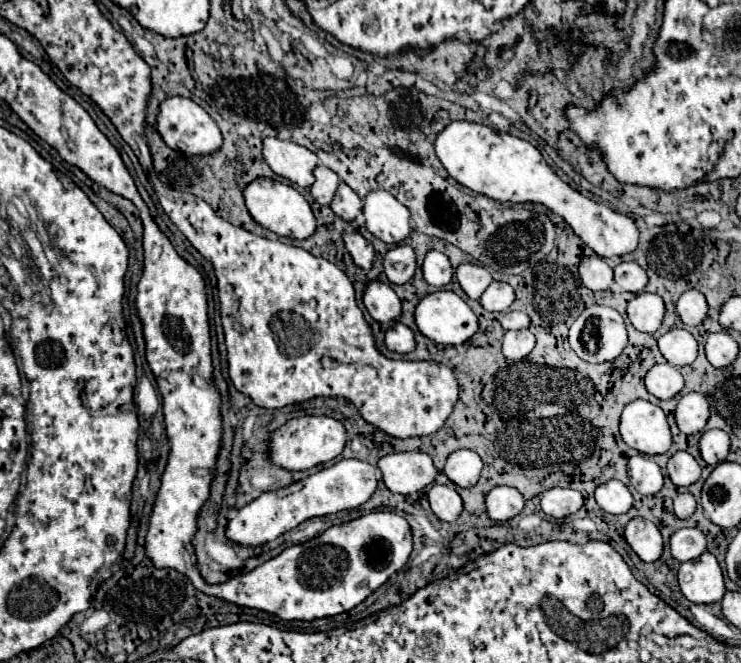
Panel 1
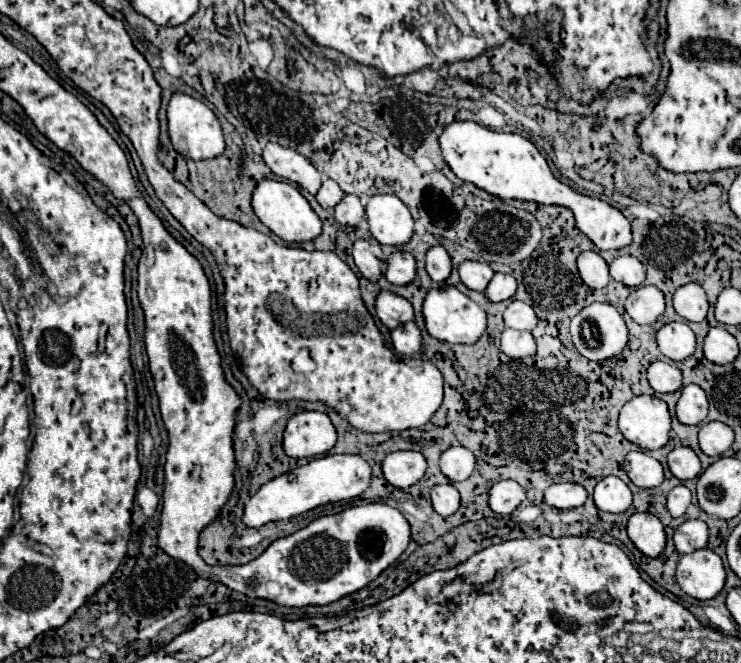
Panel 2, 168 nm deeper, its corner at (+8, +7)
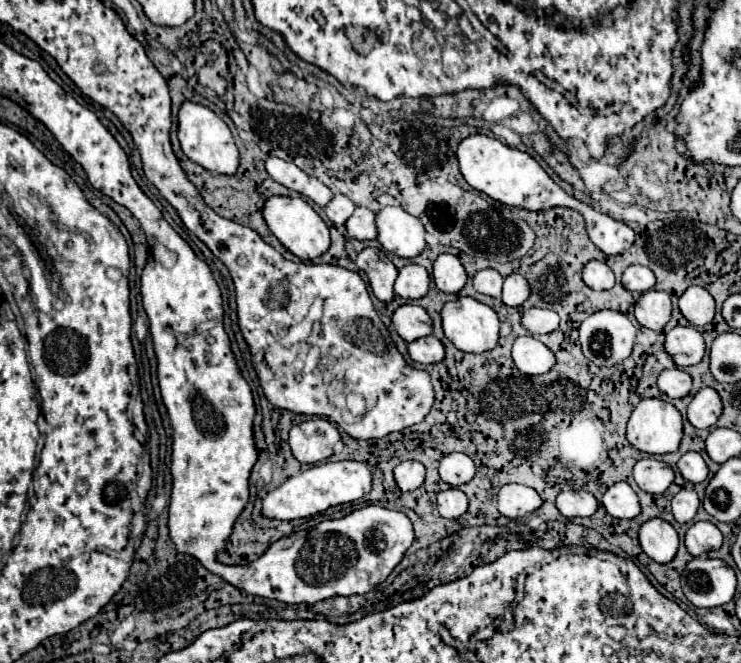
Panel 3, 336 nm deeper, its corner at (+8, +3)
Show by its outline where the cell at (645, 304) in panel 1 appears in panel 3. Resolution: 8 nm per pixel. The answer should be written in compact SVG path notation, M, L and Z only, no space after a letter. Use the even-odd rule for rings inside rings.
M657 290L645 292L635 304L635 318L645 328L663 330L671 318L671 296Z

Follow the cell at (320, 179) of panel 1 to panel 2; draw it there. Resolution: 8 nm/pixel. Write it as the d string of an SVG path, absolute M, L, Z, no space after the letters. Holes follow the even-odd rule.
M323 178L323 184L319 188L319 192L315 194L317 202L323 206L323 208L333 208L341 198L343 198L343 190L339 188L339 184L331 178Z

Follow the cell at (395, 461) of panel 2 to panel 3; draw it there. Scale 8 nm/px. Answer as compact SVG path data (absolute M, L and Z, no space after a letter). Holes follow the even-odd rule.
M409 460L409 462L401 462L395 470L395 480L399 484L399 488L403 492L411 492L411 490L417 490L423 480L425 480L425 466L421 462L415 462L415 460Z

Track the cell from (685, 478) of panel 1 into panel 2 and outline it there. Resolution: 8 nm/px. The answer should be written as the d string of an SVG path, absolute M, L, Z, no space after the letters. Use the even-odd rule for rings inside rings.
M677 444L677 446L669 452L667 464L669 464L669 470L673 472L673 476L679 478L679 480L695 478L695 476L701 472L701 462L699 462L697 454L695 454L691 448L681 446L681 444Z

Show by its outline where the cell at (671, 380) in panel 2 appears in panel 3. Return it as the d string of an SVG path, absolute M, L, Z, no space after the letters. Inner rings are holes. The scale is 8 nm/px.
M673 368L673 370L663 370L659 374L659 390L665 392L669 398L683 398L691 392L693 388L693 380L687 372L679 370L679 368Z

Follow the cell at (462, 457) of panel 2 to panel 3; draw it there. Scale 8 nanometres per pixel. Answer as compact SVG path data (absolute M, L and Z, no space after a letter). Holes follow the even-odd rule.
M447 454L441 460L439 476L449 486L457 488L475 476L475 464L467 454Z

